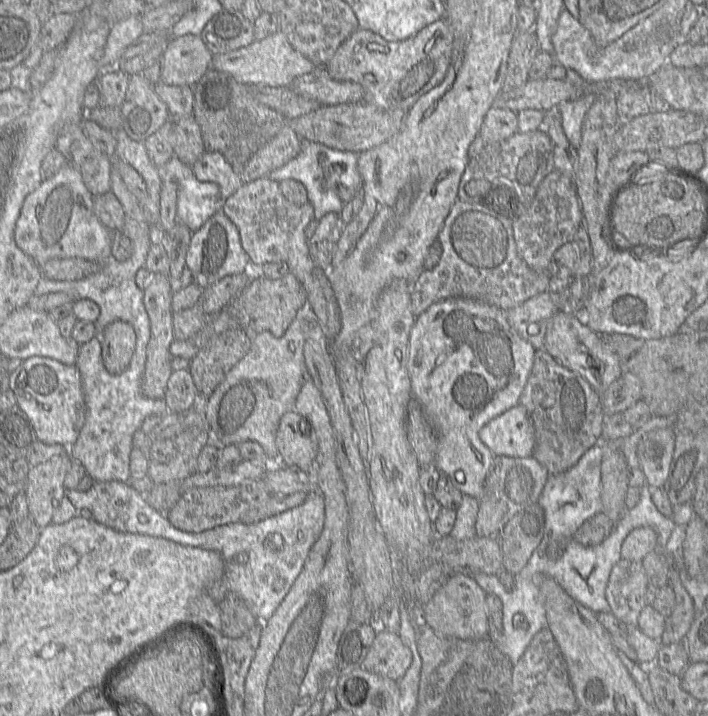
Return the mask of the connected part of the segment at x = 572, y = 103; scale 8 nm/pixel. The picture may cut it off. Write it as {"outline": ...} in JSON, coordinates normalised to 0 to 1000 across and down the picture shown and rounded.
{"outline":[[[828,130],[816,138],[794,141],[787,147],[792,159],[795,183],[806,203],[815,209],[822,194],[825,163],[840,137],[842,134],[838,130]]]}

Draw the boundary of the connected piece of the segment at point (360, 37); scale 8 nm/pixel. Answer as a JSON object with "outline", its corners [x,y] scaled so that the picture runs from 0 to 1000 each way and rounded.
{"outline":[[[630,25],[566,57],[547,57],[523,42],[507,39],[477,66],[459,95],[473,112],[507,116],[516,144],[540,152],[578,154],[597,131],[629,109],[637,85],[640,54]]]}

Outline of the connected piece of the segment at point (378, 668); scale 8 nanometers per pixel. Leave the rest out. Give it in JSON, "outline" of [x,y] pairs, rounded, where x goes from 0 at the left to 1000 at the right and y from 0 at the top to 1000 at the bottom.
{"outline":[[[532,878],[511,932],[524,940],[562,953],[579,932],[581,925],[582,911],[568,897],[562,884]]]}

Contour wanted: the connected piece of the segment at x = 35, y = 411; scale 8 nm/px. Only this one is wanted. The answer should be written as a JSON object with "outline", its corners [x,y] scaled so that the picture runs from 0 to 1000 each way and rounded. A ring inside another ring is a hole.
{"outline":[[[55,497],[42,499],[34,504],[30,503],[18,503],[18,504],[21,504],[24,508],[21,514],[14,520],[14,545],[17,545],[23,552],[24,566],[38,578],[38,581],[44,587],[54,616],[58,616],[64,620],[85,620],[95,624],[102,623],[113,606],[113,602],[120,591],[120,581],[121,581],[121,564],[119,557],[119,549],[116,545],[114,525],[107,510],[97,511],[88,508],[86,506],[76,503],[73,500],[55,499]]]}

